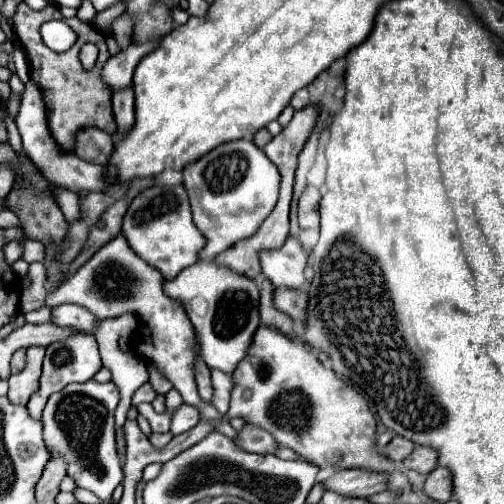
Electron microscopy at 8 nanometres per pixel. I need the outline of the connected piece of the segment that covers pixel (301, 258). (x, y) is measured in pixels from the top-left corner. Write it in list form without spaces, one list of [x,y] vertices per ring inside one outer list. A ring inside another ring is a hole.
[[[288,236],[282,248],[278,250],[262,250],[260,254],[260,266],[264,276],[276,286],[276,288],[302,288],[306,284],[304,268],[308,262],[308,256],[302,252],[300,240]]]

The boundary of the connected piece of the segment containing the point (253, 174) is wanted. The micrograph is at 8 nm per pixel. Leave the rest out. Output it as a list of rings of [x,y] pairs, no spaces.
[[[232,140],[184,168],[184,188],[190,196],[194,224],[206,238],[200,260],[212,260],[232,244],[248,238],[272,212],[278,200],[280,174],[252,140]]]

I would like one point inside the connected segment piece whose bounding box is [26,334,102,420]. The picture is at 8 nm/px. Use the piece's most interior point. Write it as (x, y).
(74, 360)

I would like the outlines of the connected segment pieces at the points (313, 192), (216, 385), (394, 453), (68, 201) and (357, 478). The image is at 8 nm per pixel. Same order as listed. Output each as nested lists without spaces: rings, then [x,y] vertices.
[[[308,186],[298,204],[300,228],[318,228],[318,222],[320,222],[318,204],[320,204],[320,190],[314,186]]]
[[[210,370],[210,374],[212,374],[212,388],[214,388],[214,396],[212,396],[210,404],[220,414],[226,414],[228,402],[230,402],[230,392],[234,388],[232,374],[226,374],[226,372],[220,372],[220,370]]]
[[[394,436],[392,442],[388,444],[388,450],[384,452],[384,456],[390,458],[390,460],[394,460],[394,462],[402,462],[414,450],[414,446],[416,444],[412,440],[406,440],[402,436]]]
[[[56,186],[54,188],[54,194],[56,194],[56,202],[64,214],[64,218],[68,220],[68,224],[80,220],[80,204],[78,204],[78,194],[74,192],[68,192],[66,188],[62,186]]]
[[[340,470],[334,476],[322,480],[324,490],[332,490],[340,496],[350,496],[350,498],[368,498],[372,494],[378,494],[386,488],[384,476],[368,470]]]

